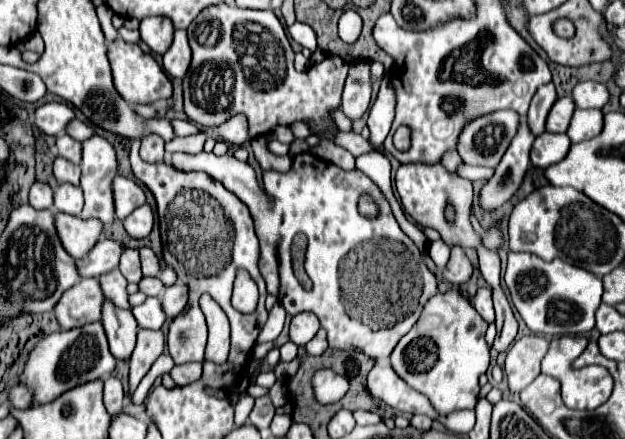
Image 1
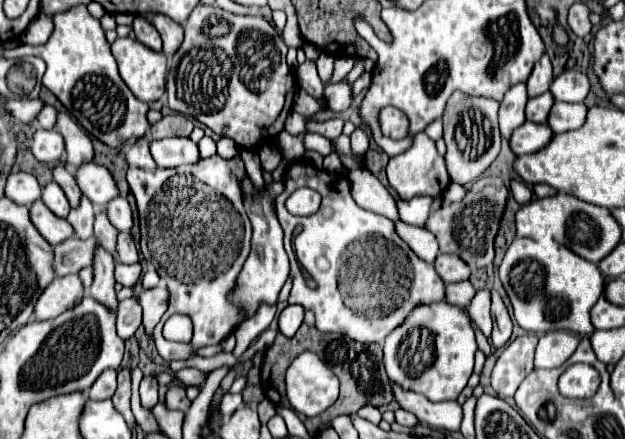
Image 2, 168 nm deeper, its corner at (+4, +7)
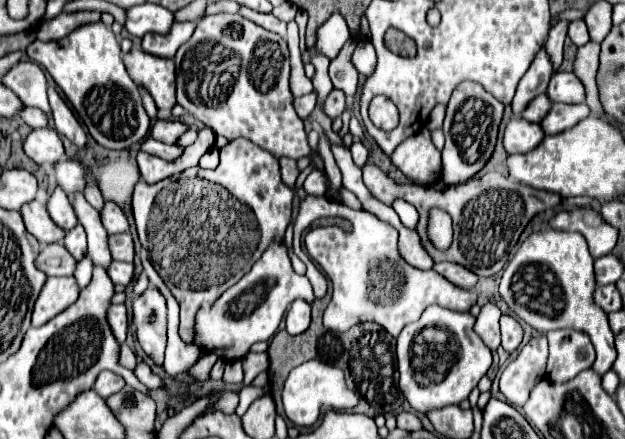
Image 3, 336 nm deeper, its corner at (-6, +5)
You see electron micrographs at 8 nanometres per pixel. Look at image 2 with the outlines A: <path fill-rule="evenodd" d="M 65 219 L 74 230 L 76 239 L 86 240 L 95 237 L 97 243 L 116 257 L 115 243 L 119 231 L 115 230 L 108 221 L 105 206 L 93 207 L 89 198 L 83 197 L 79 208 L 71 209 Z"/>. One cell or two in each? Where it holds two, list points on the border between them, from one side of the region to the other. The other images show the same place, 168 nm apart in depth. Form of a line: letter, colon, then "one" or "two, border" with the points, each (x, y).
A: two, border (94, 207), (93, 222), (93, 236)

